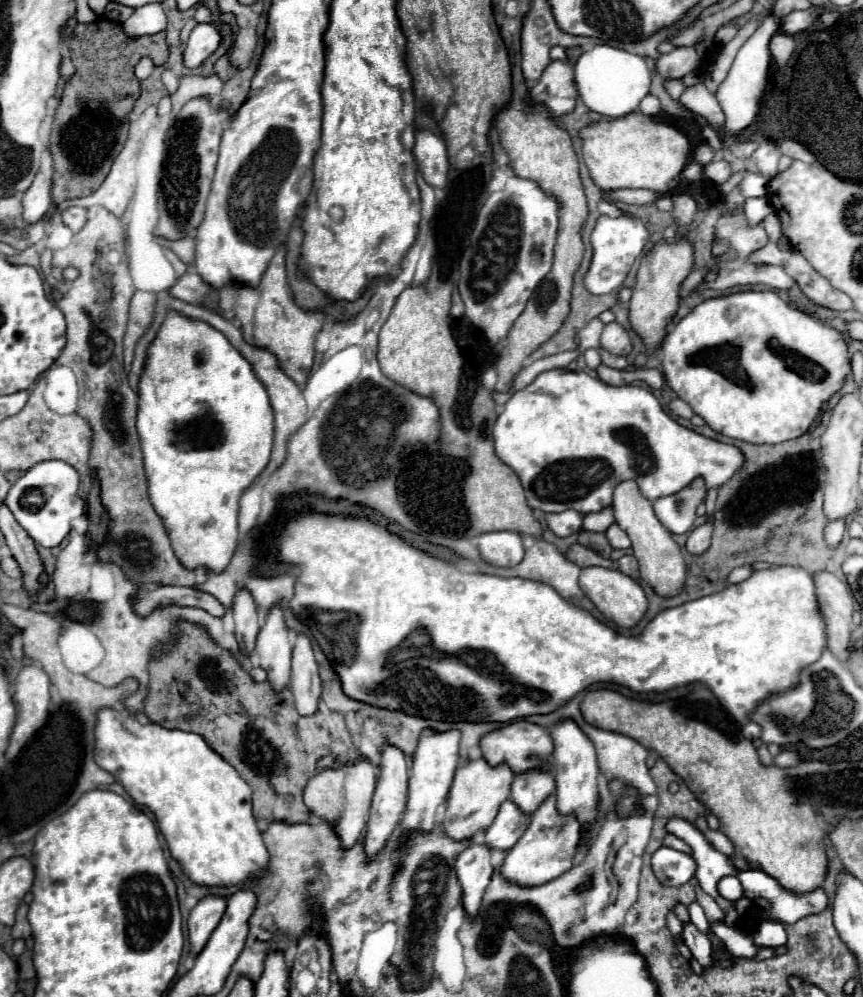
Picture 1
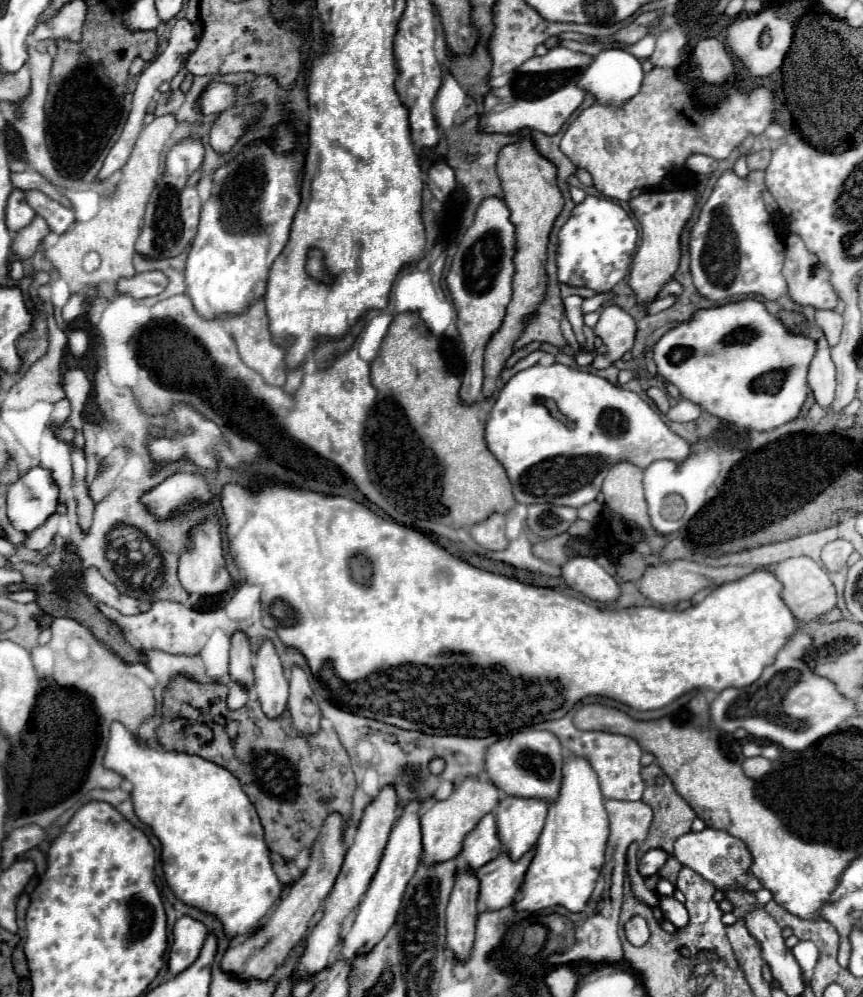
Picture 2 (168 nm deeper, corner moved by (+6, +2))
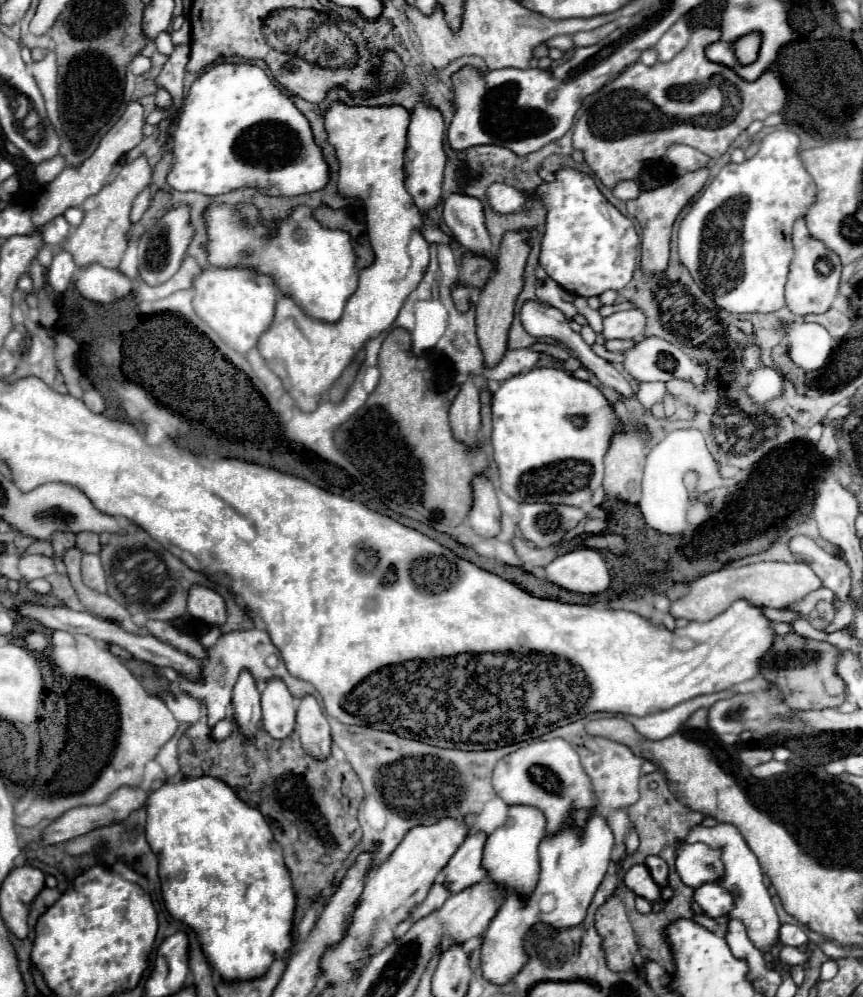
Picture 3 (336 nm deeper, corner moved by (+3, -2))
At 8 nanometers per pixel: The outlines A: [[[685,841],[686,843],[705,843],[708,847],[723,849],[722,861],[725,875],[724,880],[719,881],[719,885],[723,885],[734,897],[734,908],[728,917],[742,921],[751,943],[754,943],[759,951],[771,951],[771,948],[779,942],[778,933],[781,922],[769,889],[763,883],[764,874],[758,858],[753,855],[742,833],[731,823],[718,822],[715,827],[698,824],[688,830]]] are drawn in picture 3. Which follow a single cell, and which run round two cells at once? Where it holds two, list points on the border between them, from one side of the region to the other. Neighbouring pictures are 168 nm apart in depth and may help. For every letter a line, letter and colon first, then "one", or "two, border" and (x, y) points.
A: one

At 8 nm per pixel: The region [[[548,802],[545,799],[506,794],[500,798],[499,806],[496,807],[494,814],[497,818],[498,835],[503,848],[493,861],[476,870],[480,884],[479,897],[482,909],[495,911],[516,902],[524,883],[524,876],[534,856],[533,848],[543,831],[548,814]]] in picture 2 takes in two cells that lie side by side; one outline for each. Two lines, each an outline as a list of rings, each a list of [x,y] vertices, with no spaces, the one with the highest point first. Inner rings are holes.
[[[504,794],[500,798],[499,806],[494,812],[497,818],[497,829],[501,844],[509,852],[511,859],[520,859],[527,851],[537,844],[537,839],[543,831],[545,818],[548,814],[548,800],[538,798],[524,798]]]
[[[503,847],[493,861],[476,870],[482,909],[495,911],[516,902],[533,856],[532,849],[520,859],[514,860]]]

